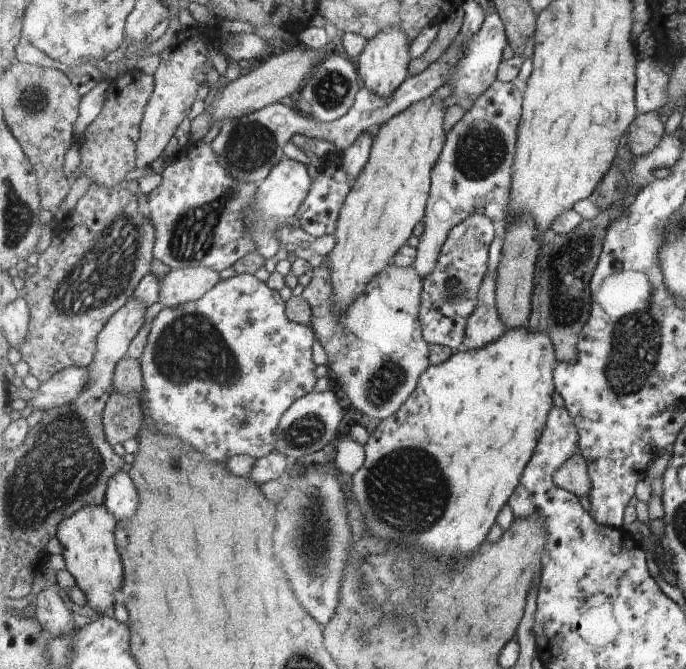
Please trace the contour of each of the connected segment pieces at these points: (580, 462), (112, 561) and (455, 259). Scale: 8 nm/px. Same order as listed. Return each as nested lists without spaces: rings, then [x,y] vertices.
[[[579,451],[555,472],[554,480],[561,488],[569,490],[578,498],[589,500],[591,497],[593,482],[589,476],[589,463]]]
[[[87,504],[73,516],[63,520],[58,540],[63,546],[66,569],[76,577],[78,588],[86,596],[87,604],[102,615],[111,614],[115,594],[125,582],[124,564],[115,542],[117,520],[105,504]]]
[[[472,213],[449,233],[435,270],[424,279],[420,322],[429,345],[452,346],[457,353],[463,346],[469,316],[479,304],[481,285],[488,273],[489,248],[495,240],[493,221],[483,213]]]

